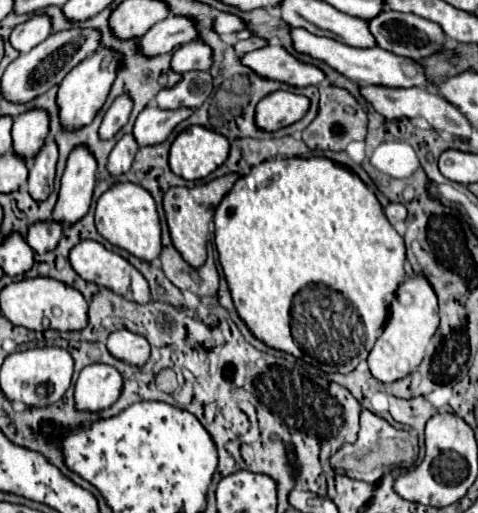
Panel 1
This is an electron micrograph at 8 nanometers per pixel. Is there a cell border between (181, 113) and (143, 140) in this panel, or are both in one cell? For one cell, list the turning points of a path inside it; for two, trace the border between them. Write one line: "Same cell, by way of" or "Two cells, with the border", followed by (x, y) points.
Same cell, by way of (156, 131)

